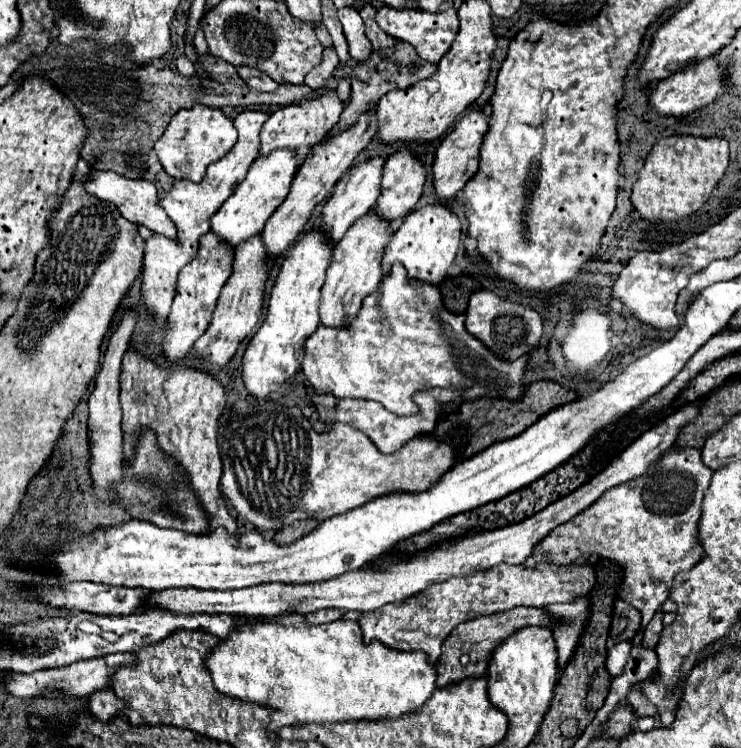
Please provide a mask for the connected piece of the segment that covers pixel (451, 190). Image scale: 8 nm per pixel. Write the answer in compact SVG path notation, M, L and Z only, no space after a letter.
M472 112L468 116L464 116L456 128L440 142L438 150L436 150L436 158L434 158L434 166L432 166L432 174L434 174L434 192L438 194L438 198L442 202L448 202L450 198L454 198L464 184L472 178L472 174L478 170L478 152L480 152L480 144L484 134L488 132L488 118L484 112Z

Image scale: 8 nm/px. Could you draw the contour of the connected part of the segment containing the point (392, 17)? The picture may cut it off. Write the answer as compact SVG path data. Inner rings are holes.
M382 6L376 14L376 22L378 26L394 36L396 40L402 40L402 42L408 42L414 46L414 50L418 52L418 56L422 60L428 60L432 64L438 64L438 60L448 52L450 44L454 42L456 34L458 34L458 28L460 28L460 20L458 20L458 14L456 10L448 8L446 12L424 12L424 10L396 10L396 8L390 8L390 6Z

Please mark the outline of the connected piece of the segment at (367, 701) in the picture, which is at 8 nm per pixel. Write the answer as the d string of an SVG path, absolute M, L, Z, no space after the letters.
M292 614L292 616L280 616L280 618L274 618L274 620L262 620L262 622L258 622L258 624L244 624L244 626L240 626L238 630L234 630L226 640L222 640L218 646L216 646L216 650L212 652L212 656L208 658L208 670L210 670L210 674L212 674L212 680L214 680L214 686L220 690L220 692L224 692L224 694L228 694L228 696L234 696L234 698L240 698L240 700L244 700L244 702L256 702L256 704L262 704L262 706L270 706L272 708L271 712L271 722L268 726L268 731L270 732L278 732L280 728L284 728L284 726L292 726L292 724L296 724L296 722L300 722L300 724L304 724L304 722L314 722L314 724L334 724L334 722L356 722L356 720L388 720L388 718L400 718L400 716L404 716L404 714L408 714L408 712L416 712L418 708L422 708L422 704L426 704L428 702L428 698L432 698L432 694L436 692L436 664L430 664L430 660L428 660L428 656L424 654L424 652L420 652L420 650L412 650L412 652L400 652L400 650L396 650L396 648L388 648L386 644L380 644L378 640L372 640L370 644L364 644L364 640L362 640L362 630L360 630L360 626L358 626L358 622L350 622L350 620L336 620L336 622L330 622L330 624L322 624L322 626L310 626L310 624L306 624L304 622L304 616L302 614Z

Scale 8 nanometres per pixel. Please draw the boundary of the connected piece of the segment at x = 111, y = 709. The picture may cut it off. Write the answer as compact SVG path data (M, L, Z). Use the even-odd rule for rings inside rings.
M100 690L100 692L94 692L90 696L90 710L96 718L108 722L110 718L114 718L118 714L118 706L112 702L116 698L110 698L110 692L112 690Z

